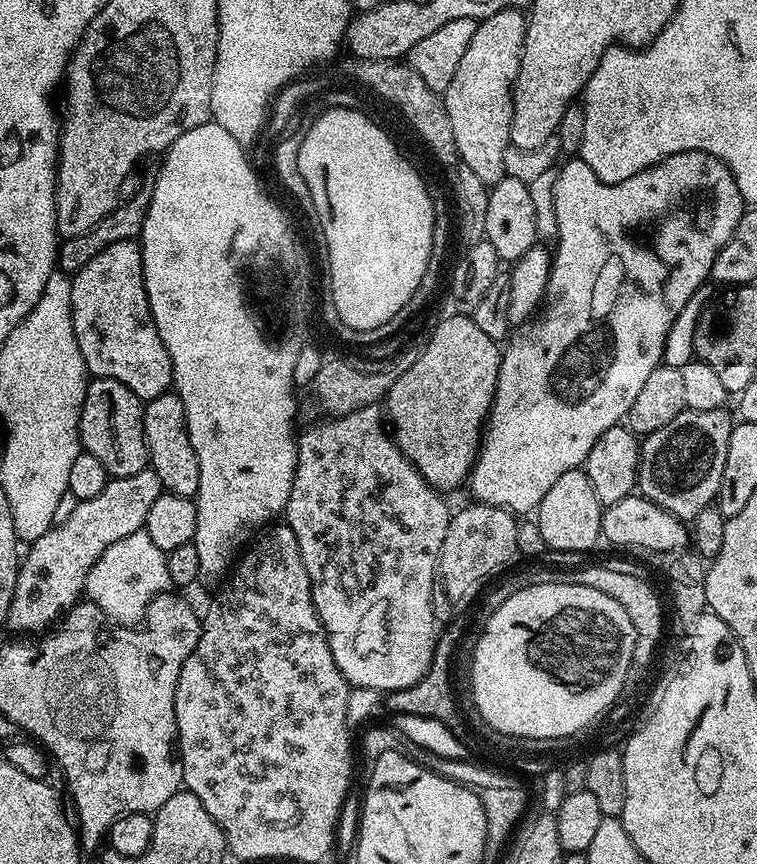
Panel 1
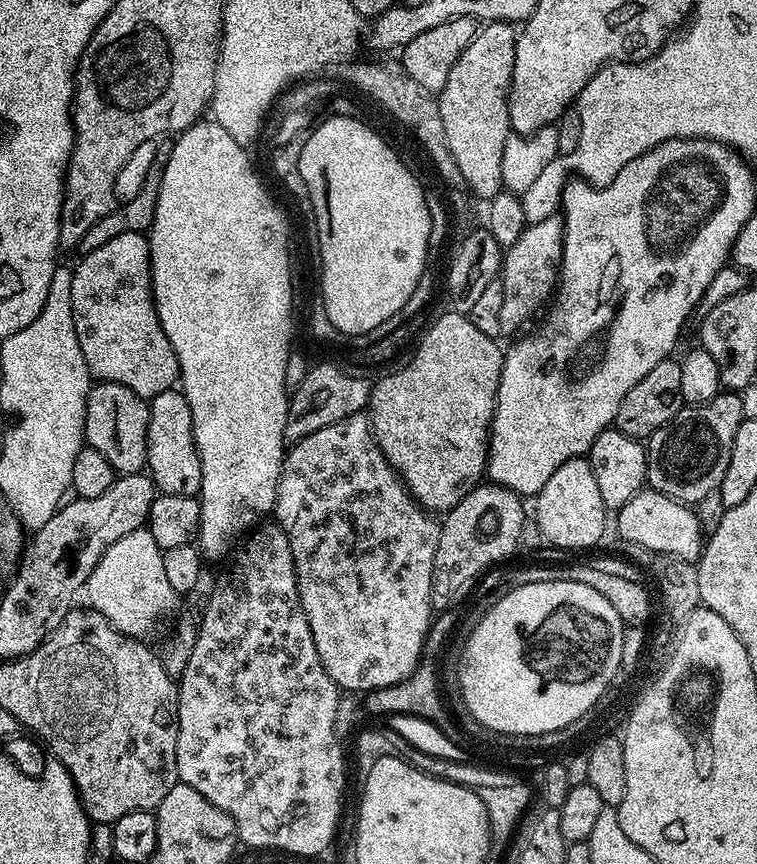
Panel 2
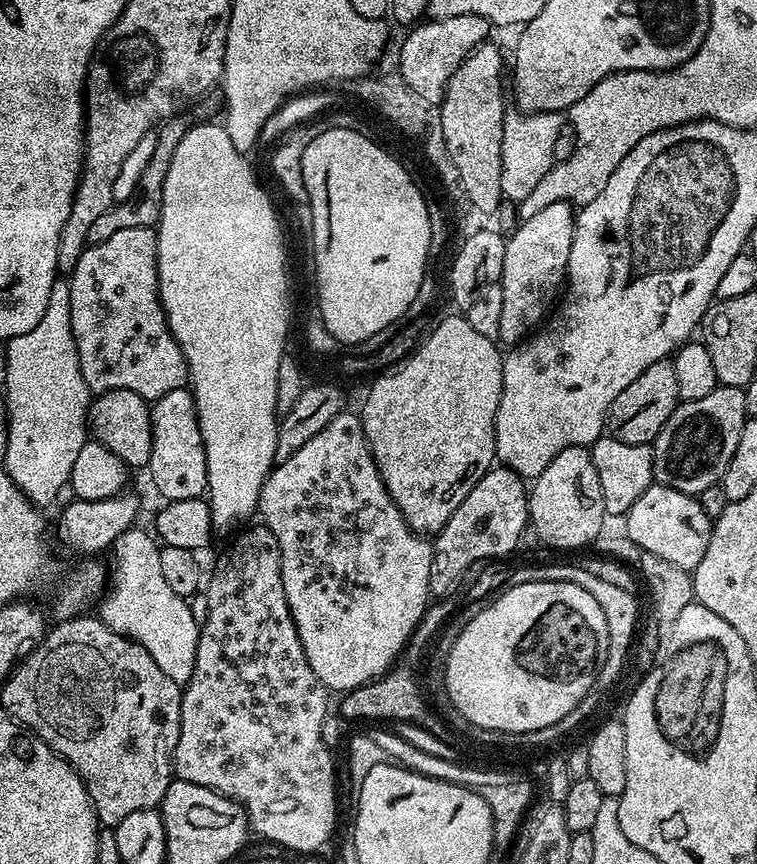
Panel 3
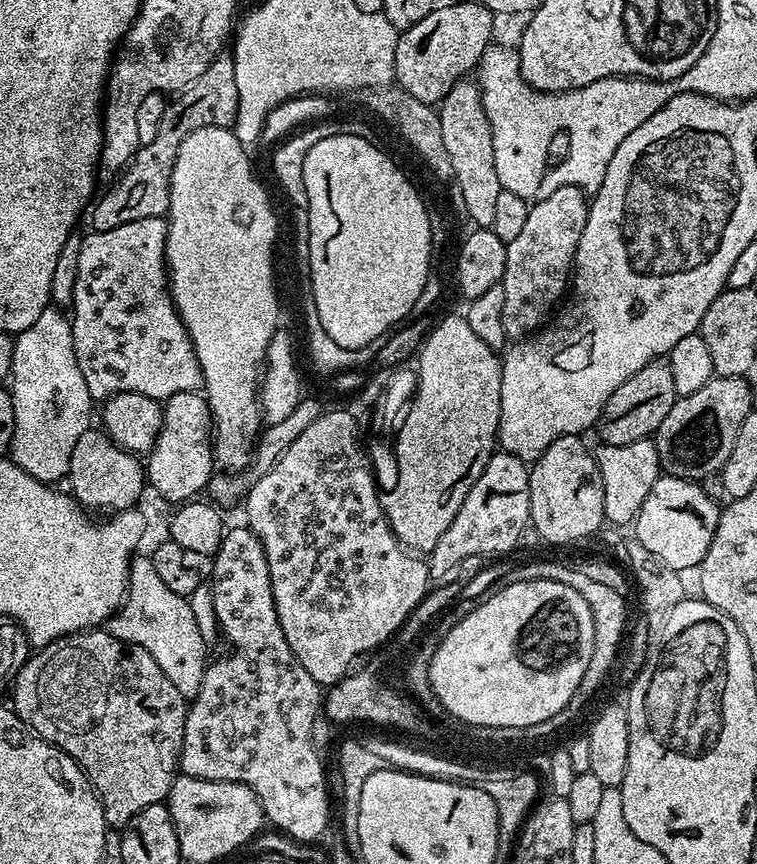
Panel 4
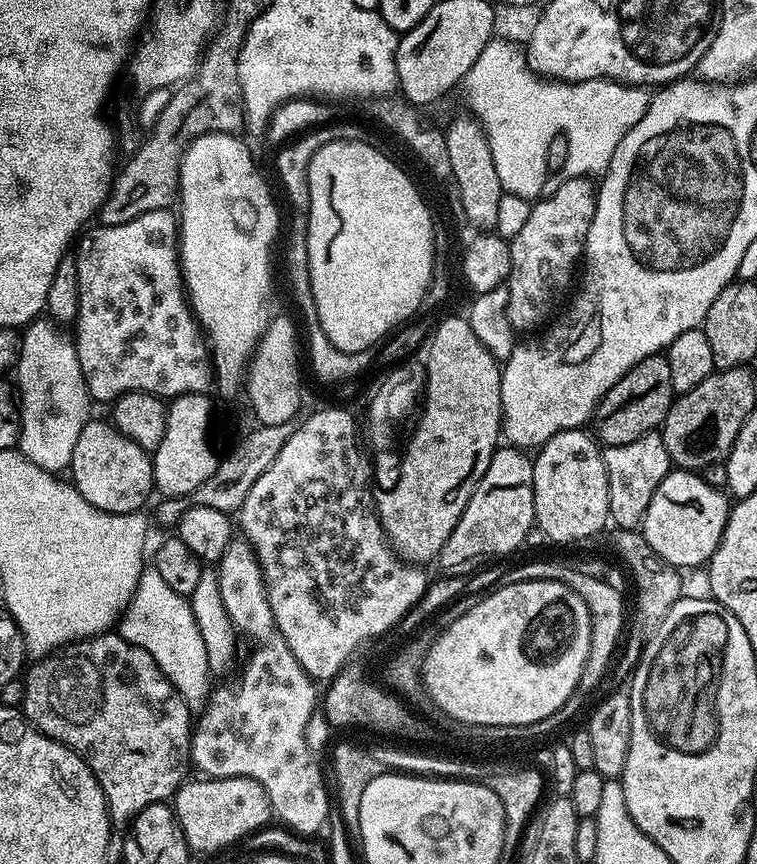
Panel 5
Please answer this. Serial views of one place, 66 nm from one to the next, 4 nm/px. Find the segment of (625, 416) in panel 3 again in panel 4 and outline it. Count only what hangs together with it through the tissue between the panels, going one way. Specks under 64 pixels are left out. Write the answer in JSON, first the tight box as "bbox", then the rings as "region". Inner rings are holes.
{"bbox":[598,359,678,446],"region":[[[667,359],[651,360],[642,370],[635,372],[606,402],[604,412],[598,421],[600,440],[610,446],[626,446],[630,442],[638,442],[655,437],[658,426],[662,426],[662,418],[670,414],[670,406],[678,399],[674,390],[674,377]]]}

